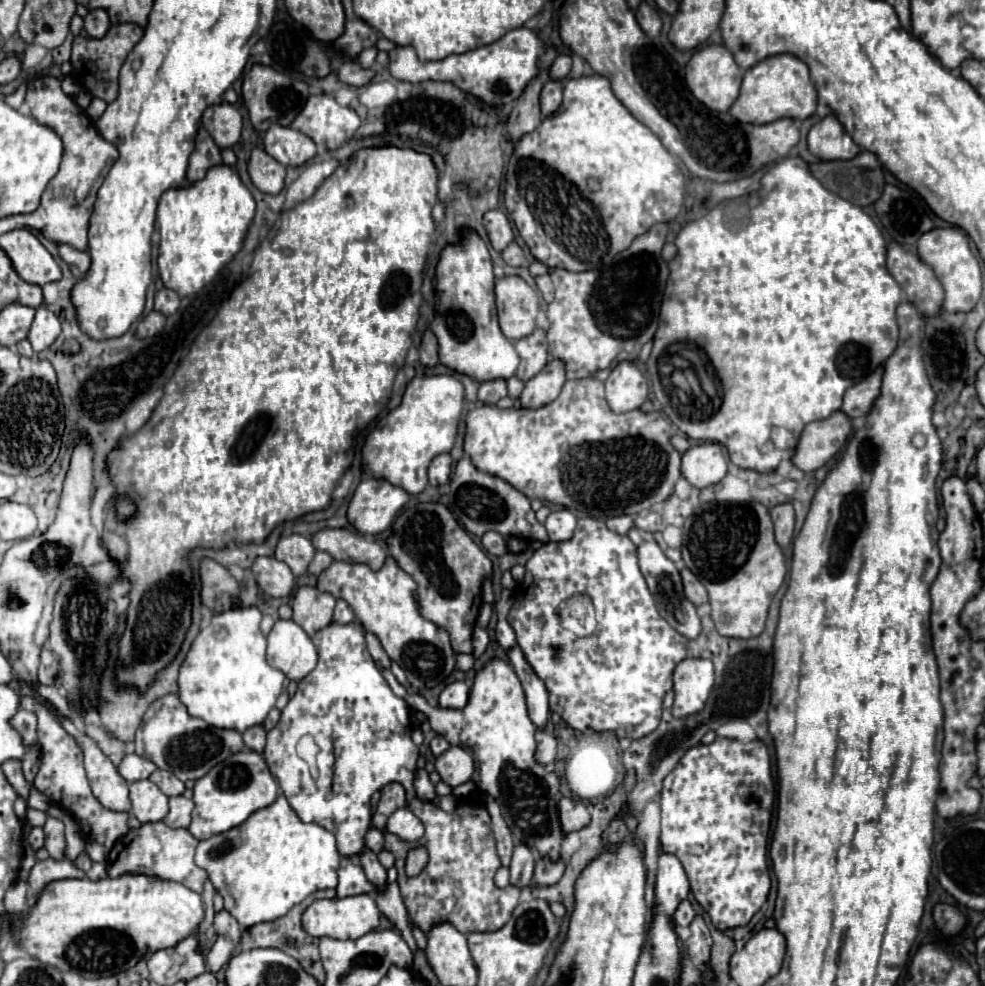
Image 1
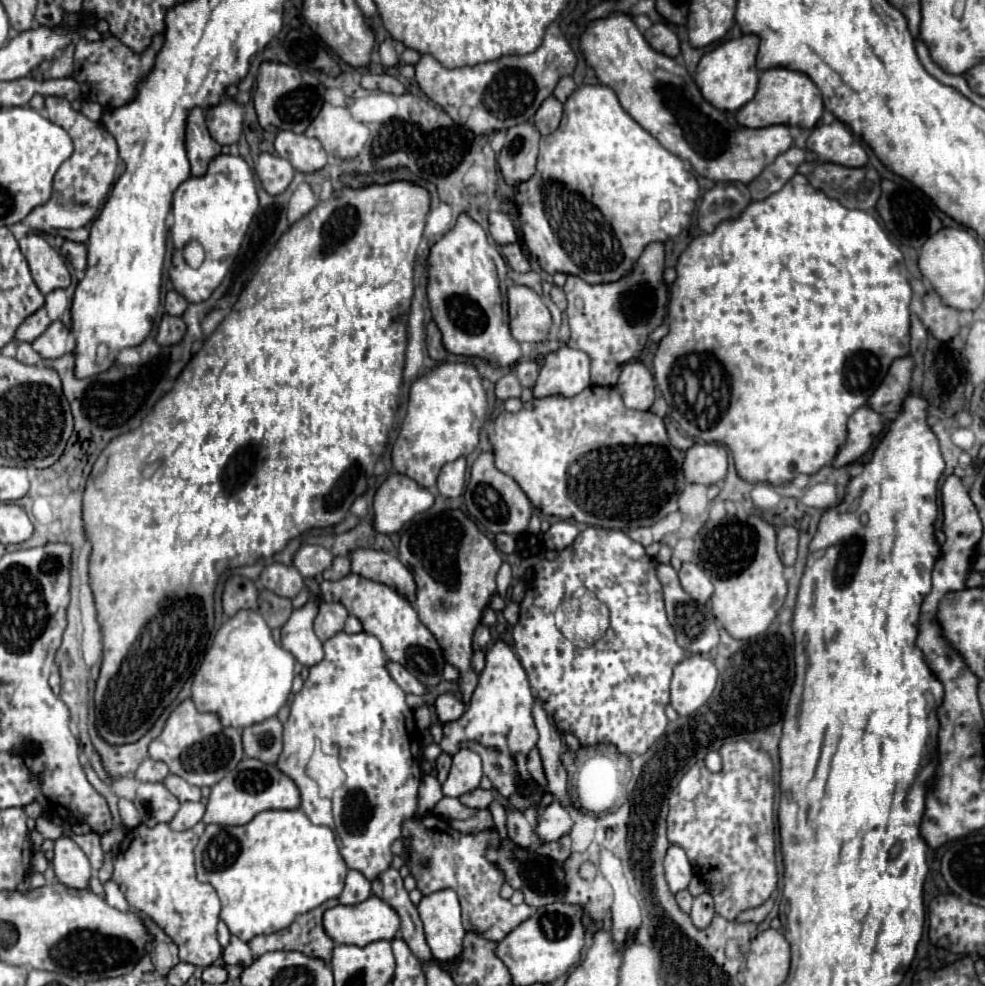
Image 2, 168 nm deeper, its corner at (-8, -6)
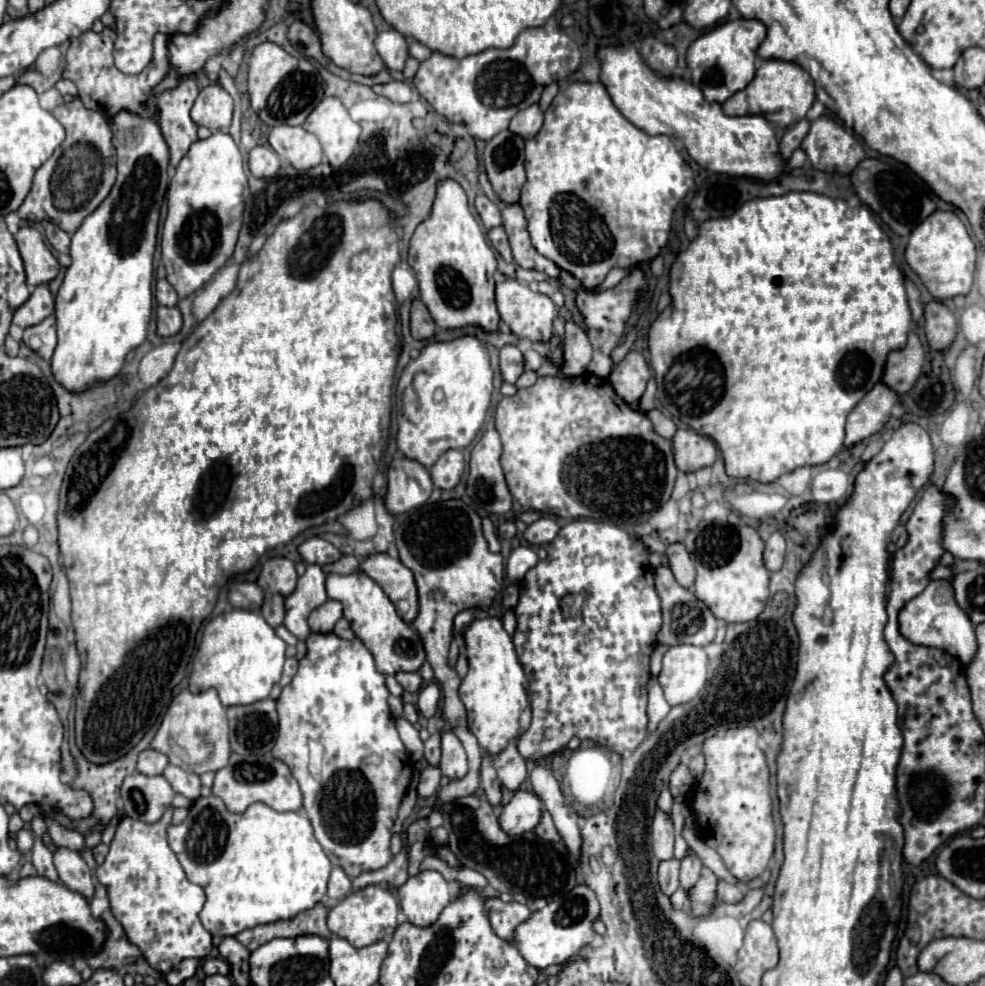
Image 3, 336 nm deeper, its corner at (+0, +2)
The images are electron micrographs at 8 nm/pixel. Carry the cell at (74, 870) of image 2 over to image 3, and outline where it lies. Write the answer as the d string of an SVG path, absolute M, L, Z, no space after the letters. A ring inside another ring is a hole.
M58 846L54 852L54 866L58 870L60 882L66 884L66 888L82 892L88 900L92 900L94 894L92 870L86 866L86 862L78 852Z

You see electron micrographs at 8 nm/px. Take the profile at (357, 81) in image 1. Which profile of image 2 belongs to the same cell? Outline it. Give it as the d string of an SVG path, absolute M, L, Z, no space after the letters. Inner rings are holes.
M364 74L362 88L382 90L382 92L390 92L390 94L406 94L408 92L404 88L404 84L400 84L396 78L388 76L388 74Z

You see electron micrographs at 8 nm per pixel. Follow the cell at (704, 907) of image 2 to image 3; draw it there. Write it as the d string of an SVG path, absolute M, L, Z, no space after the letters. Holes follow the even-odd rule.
M690 852L690 856L680 862L680 884L686 892L690 892L694 888L694 884L698 882L700 868L702 868L702 862L694 852Z

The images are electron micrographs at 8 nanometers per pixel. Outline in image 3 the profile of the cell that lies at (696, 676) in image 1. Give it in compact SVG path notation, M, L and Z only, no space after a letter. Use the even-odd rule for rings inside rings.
M678 644L668 648L662 658L662 672L658 682L662 684L668 704L690 702L706 684L708 656L700 646Z

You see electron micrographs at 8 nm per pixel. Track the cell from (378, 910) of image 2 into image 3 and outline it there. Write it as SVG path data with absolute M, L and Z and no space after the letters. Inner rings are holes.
M370 884L362 890L350 892L344 900L340 900L328 912L330 932L348 940L356 948L390 938L396 926L398 926L398 900L384 886L376 886L376 884Z

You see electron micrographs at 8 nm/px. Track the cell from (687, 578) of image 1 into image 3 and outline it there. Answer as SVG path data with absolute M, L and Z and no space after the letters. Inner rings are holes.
M680 542L670 544L666 548L666 554L670 558L670 568L672 568L678 584L682 584L684 588L692 588L694 580L696 580L696 568L694 568L694 562L690 560L690 554L684 548L684 544L680 544Z

